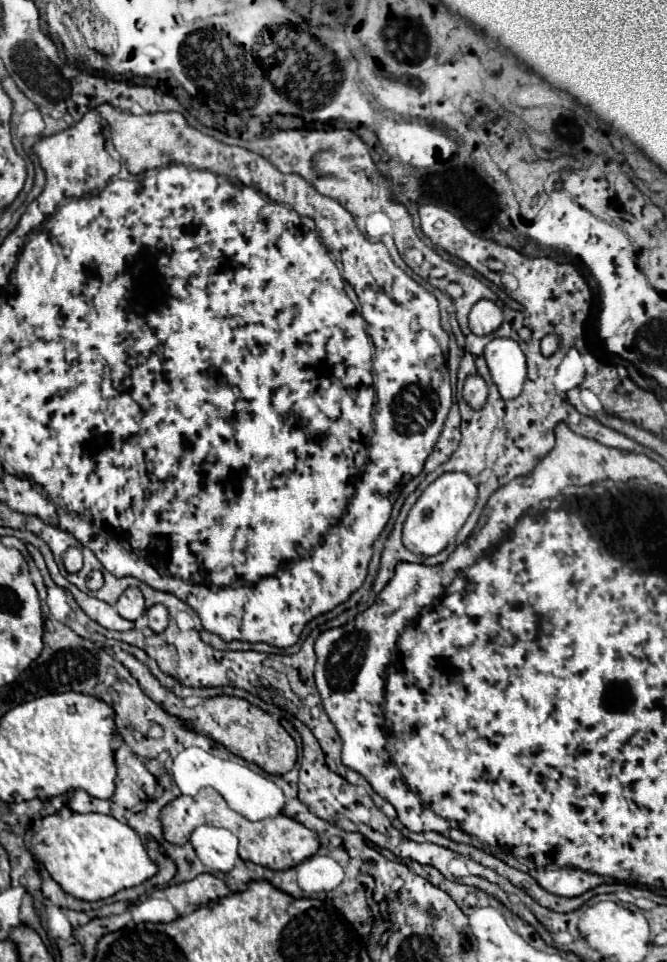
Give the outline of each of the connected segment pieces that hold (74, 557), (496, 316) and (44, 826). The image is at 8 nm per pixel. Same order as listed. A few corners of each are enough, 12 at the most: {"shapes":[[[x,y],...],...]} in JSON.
{"shapes":[[[70,547],[64,557],[68,573],[82,569],[82,551]],[[492,301],[470,311],[474,335],[490,335],[502,325],[502,311]],[[102,813],[48,815],[30,849],[68,895],[100,901],[158,871]]]}

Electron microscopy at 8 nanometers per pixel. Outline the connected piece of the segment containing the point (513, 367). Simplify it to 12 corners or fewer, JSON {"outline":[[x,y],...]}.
{"outline":[[506,337],[492,339],[484,357],[502,399],[518,397],[526,357]]}

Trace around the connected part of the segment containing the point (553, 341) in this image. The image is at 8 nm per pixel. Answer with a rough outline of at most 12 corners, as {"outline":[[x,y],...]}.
{"outline":[[554,333],[542,339],[542,355],[550,357],[558,349]]}

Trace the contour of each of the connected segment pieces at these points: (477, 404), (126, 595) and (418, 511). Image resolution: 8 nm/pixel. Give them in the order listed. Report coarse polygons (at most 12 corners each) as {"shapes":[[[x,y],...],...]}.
{"shapes":[[[472,375],[462,391],[472,409],[486,403],[488,387],[480,375]],[[126,589],[116,603],[128,621],[140,619],[146,611],[142,593]],[[444,473],[408,513],[402,543],[438,555],[474,509],[478,485]]]}

